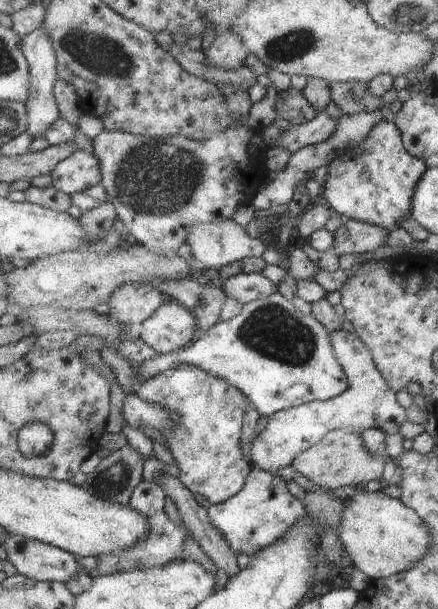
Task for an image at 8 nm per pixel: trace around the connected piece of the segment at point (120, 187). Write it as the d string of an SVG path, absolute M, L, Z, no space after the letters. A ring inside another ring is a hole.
M235 85L220 87L235 123L231 129L215 133L205 141L187 139L183 135L170 138L149 138L127 131L103 130L93 142L93 152L99 159L102 171L102 185L111 203L115 205L118 219L125 225L136 243L143 244L155 253L165 257L175 257L179 247L187 241L191 227L201 223L221 223L231 219L241 205L251 205L252 199L266 184L265 173L268 169L264 162L251 157L251 139L255 130L247 127L247 119L254 104L247 91Z

